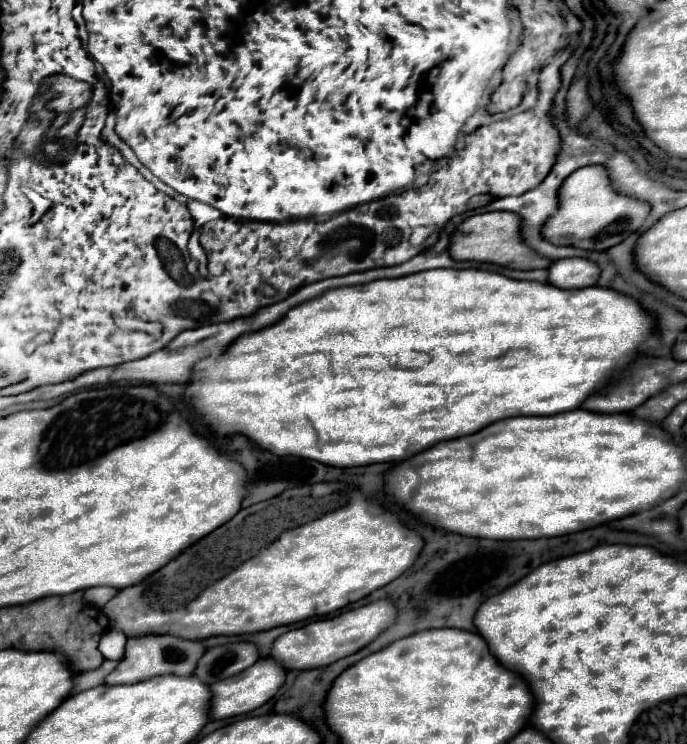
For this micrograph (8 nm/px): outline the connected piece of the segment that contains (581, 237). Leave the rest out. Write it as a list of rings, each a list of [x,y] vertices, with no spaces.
[[[587,165],[583,169],[577,169],[573,175],[565,179],[559,195],[559,209],[543,227],[545,239],[555,245],[583,247],[589,251],[611,249],[625,241],[629,235],[641,231],[643,221],[651,211],[649,203],[619,193],[603,165]]]

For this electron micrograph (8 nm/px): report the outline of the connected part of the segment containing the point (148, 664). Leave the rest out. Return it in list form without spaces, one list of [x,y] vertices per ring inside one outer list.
[[[143,635],[143,637],[129,637],[125,645],[125,655],[119,665],[105,677],[107,685],[121,685],[121,683],[137,683],[155,675],[175,673],[175,675],[191,675],[197,667],[197,661],[205,653],[203,641],[181,639],[177,635]]]

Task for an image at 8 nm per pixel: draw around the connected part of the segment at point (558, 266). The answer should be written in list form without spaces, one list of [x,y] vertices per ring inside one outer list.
[[[571,257],[555,261],[549,267],[549,283],[561,289],[581,289],[595,285],[599,281],[599,265],[583,259],[583,257]]]

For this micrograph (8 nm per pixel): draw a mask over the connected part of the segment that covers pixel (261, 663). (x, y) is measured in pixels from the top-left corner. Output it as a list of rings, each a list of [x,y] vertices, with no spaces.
[[[263,657],[253,667],[241,671],[241,675],[233,675],[229,679],[213,683],[211,685],[211,689],[213,689],[213,715],[211,715],[211,719],[225,719],[225,717],[243,715],[243,713],[249,713],[249,711],[261,707],[263,703],[267,703],[279,691],[279,687],[285,683],[285,677],[287,677],[287,671],[281,671],[281,667],[277,667],[277,663],[271,663],[271,661],[273,659]]]

